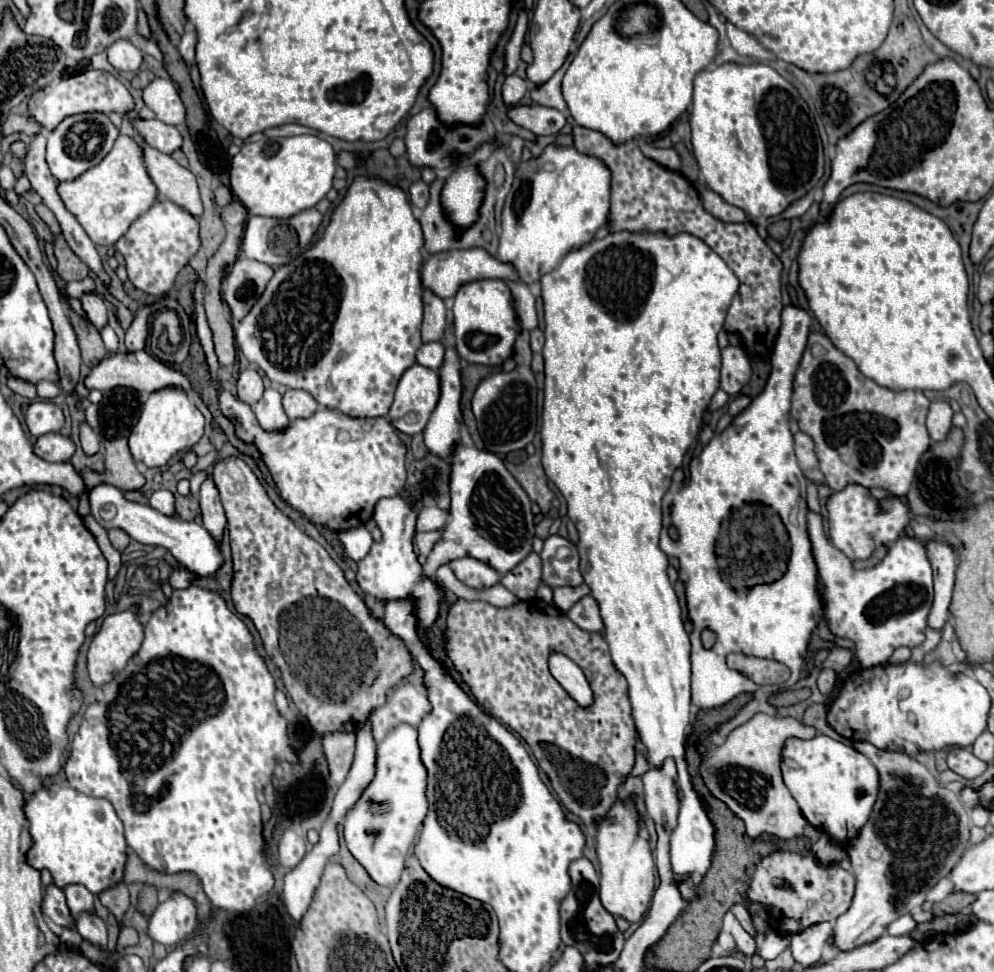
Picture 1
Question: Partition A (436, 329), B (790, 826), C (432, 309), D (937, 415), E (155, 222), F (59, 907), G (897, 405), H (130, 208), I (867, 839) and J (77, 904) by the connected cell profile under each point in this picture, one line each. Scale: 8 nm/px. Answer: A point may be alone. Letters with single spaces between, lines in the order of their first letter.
A C
B
D
E
F
G
H
I
J

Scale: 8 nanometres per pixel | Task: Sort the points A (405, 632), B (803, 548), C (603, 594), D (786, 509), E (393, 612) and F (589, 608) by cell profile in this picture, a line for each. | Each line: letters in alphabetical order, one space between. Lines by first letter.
A E
B D
C
F

